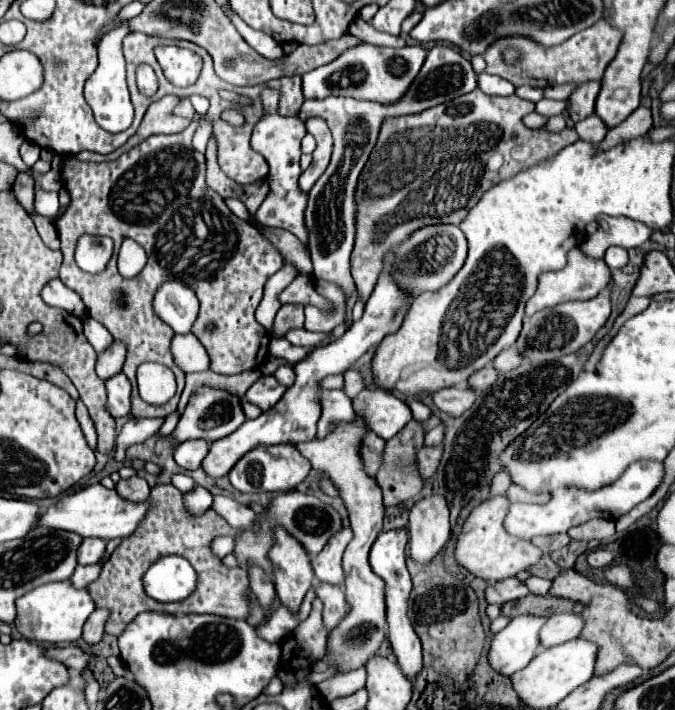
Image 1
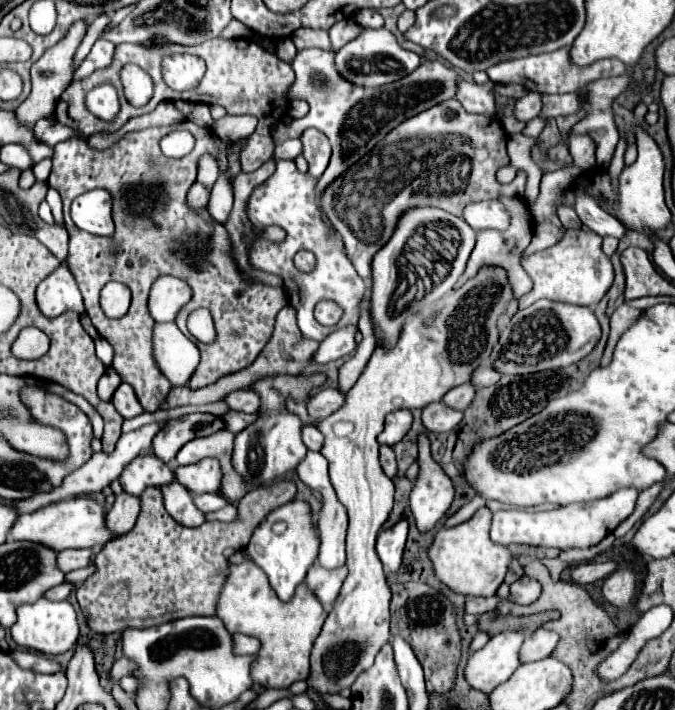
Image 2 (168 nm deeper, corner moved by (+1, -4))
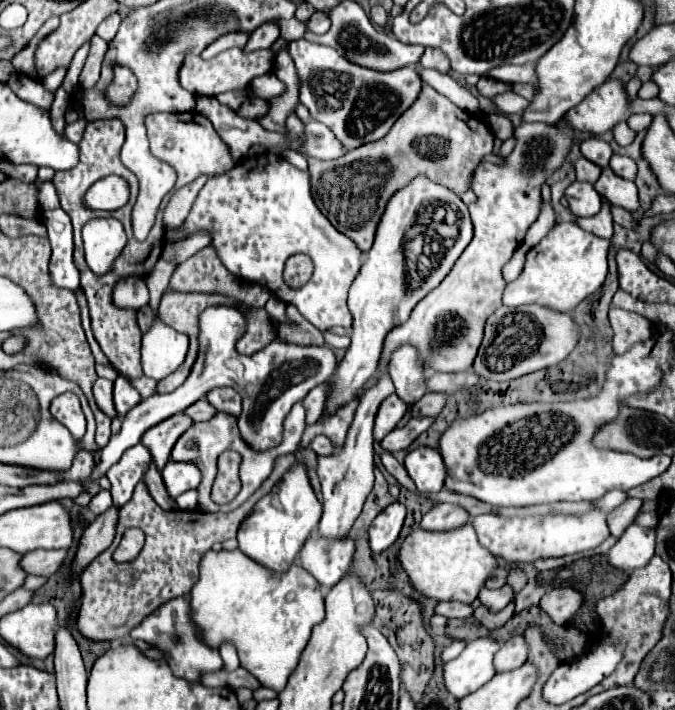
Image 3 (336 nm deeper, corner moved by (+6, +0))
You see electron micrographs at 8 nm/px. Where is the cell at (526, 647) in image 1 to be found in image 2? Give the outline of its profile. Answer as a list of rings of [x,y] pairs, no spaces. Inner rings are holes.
[[[502,631],[490,637],[490,641],[468,659],[464,673],[470,687],[492,693],[492,689],[508,681],[520,665],[518,653],[524,639],[522,631]]]

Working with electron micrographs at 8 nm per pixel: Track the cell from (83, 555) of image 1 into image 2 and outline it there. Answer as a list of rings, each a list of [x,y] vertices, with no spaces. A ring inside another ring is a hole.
[[[64,549],[58,553],[58,567],[64,573],[70,573],[74,569],[86,567],[90,563],[92,549]]]

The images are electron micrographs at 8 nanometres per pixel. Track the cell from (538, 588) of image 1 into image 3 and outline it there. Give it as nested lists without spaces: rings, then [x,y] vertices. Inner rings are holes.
[[[503,585],[501,589],[483,589],[479,595],[479,603],[487,607],[491,613],[501,611],[509,601],[513,601],[513,589],[509,585]]]

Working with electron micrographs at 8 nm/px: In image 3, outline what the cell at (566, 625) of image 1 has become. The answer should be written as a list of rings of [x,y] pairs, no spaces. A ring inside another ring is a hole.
[[[511,637],[497,651],[497,657],[493,659],[493,667],[495,667],[497,673],[513,671],[519,665],[523,665],[525,659],[527,659],[527,643],[525,643],[525,637]]]

